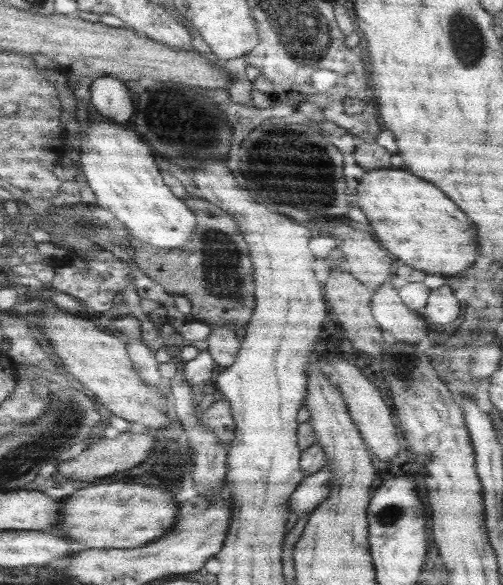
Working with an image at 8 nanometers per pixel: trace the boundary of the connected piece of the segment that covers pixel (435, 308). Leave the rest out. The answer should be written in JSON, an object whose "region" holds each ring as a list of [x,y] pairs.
{"region":[[[441,286],[430,292],[425,305],[425,320],[431,324],[449,324],[459,314],[459,300],[453,296],[454,290],[449,286]]]}

